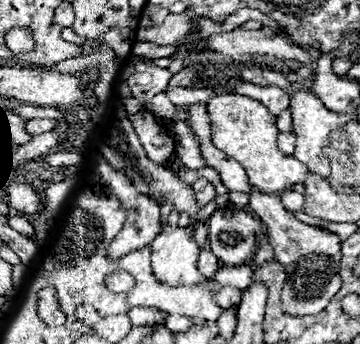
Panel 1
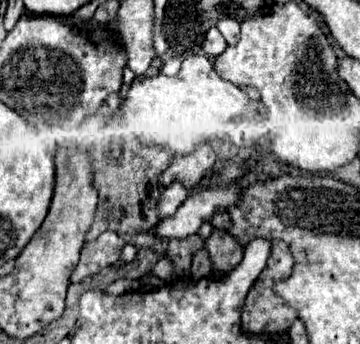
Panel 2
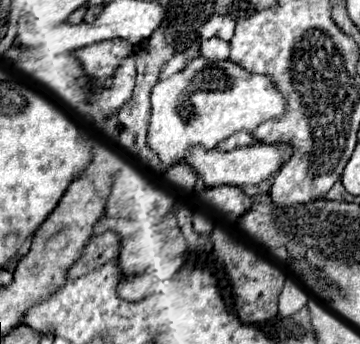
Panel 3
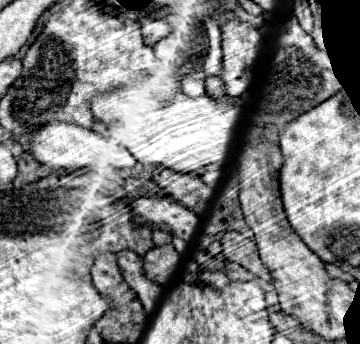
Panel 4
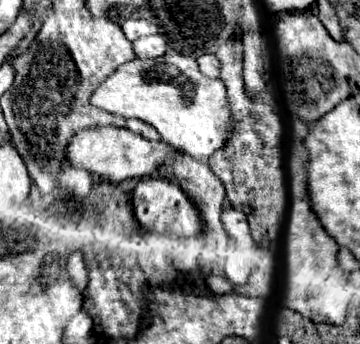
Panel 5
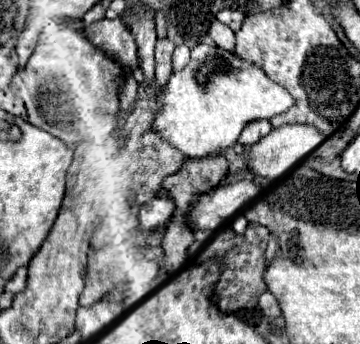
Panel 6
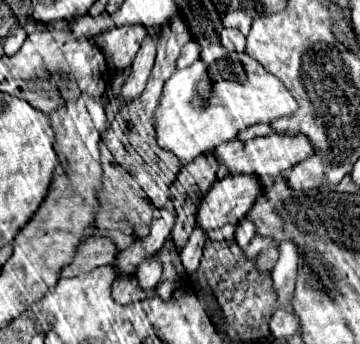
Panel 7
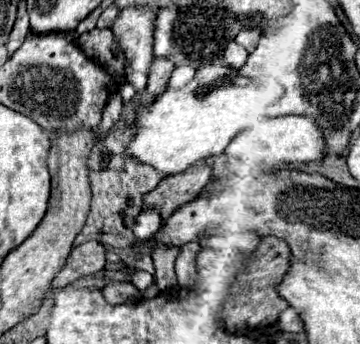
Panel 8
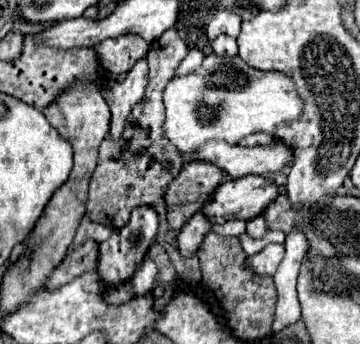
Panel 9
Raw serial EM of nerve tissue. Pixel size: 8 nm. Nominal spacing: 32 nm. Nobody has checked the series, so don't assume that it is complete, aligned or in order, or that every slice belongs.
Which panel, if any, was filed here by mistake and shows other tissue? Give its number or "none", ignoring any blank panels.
1

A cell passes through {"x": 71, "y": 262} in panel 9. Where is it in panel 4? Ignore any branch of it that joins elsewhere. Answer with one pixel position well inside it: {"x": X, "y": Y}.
{"x": 237, "y": 249}

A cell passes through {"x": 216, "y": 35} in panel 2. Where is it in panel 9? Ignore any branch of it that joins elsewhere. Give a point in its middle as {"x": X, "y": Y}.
{"x": 225, "y": 46}

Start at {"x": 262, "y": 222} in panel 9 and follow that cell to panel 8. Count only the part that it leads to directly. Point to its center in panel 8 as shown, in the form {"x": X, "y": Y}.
{"x": 247, "y": 241}

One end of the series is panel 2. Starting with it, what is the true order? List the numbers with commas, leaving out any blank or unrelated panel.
2, 4, 8, 6, 5, 7, 3, 9

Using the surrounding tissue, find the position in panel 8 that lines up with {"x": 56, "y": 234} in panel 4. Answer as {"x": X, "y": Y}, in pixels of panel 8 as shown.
{"x": 331, "y": 231}

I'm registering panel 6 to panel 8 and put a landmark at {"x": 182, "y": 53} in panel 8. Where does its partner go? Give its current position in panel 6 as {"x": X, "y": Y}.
{"x": 177, "y": 35}

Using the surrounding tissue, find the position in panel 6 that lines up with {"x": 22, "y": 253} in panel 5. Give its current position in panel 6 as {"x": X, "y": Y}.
{"x": 320, "y": 227}

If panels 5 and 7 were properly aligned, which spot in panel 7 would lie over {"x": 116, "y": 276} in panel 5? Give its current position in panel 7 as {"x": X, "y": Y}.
{"x": 245, "y": 276}

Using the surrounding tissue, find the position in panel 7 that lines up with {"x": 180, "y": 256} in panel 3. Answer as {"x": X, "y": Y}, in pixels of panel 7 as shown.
{"x": 173, "y": 283}

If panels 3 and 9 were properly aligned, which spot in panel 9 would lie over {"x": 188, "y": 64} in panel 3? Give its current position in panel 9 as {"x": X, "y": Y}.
{"x": 198, "y": 61}

